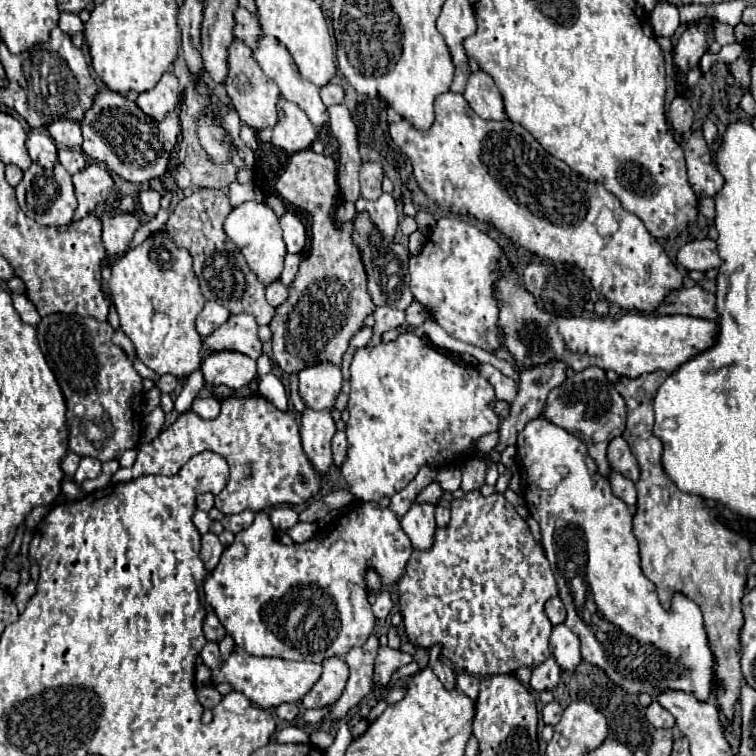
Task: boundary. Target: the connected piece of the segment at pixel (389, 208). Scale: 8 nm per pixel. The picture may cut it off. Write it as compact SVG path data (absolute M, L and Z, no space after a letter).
M382 193L376 201L368 201L368 199L358 199L356 201L356 209L358 211L368 211L374 225L382 231L384 239L394 239L396 227L398 227L398 213L396 213L396 203L392 199L392 195Z

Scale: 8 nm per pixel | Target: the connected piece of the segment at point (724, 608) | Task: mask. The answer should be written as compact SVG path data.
M654 371L636 379L620 377L614 387L626 401L626 429L622 437L630 445L640 465L640 479L636 483L638 503L632 521L632 531L640 547L640 565L644 575L656 585L658 597L668 605L674 591L682 591L694 599L702 613L708 631L710 647L716 657L716 681L724 685L724 693L718 695L720 709L726 717L734 715L734 703L738 701L742 687L740 671L740 629L744 623L740 599L746 591L746 575L750 557L750 541L732 529L718 523L712 517L702 497L678 491L662 469L662 443L652 433L654 425L654 397L662 385L662 371Z

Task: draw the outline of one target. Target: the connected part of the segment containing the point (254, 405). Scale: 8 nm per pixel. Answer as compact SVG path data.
M252 393L250 397L222 399L220 415L210 421L202 419L194 411L184 411L154 441L140 445L132 469L120 467L112 481L130 481L152 471L160 475L174 475L186 463L186 459L202 451L222 455L230 467L230 479L216 495L216 507L224 515L236 515L244 509L258 513L276 505L302 505L320 491L320 475L312 469L302 451L296 417L290 411L278 411L258 393Z

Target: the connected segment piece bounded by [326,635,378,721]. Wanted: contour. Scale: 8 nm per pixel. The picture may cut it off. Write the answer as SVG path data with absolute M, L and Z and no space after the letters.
M370 635L370 639L362 647L350 649L350 653L344 657L350 669L350 677L342 697L330 707L330 715L326 715L326 721L344 719L346 713L352 707L356 707L366 697L366 693L372 691L372 671L376 651L378 651L378 637Z

